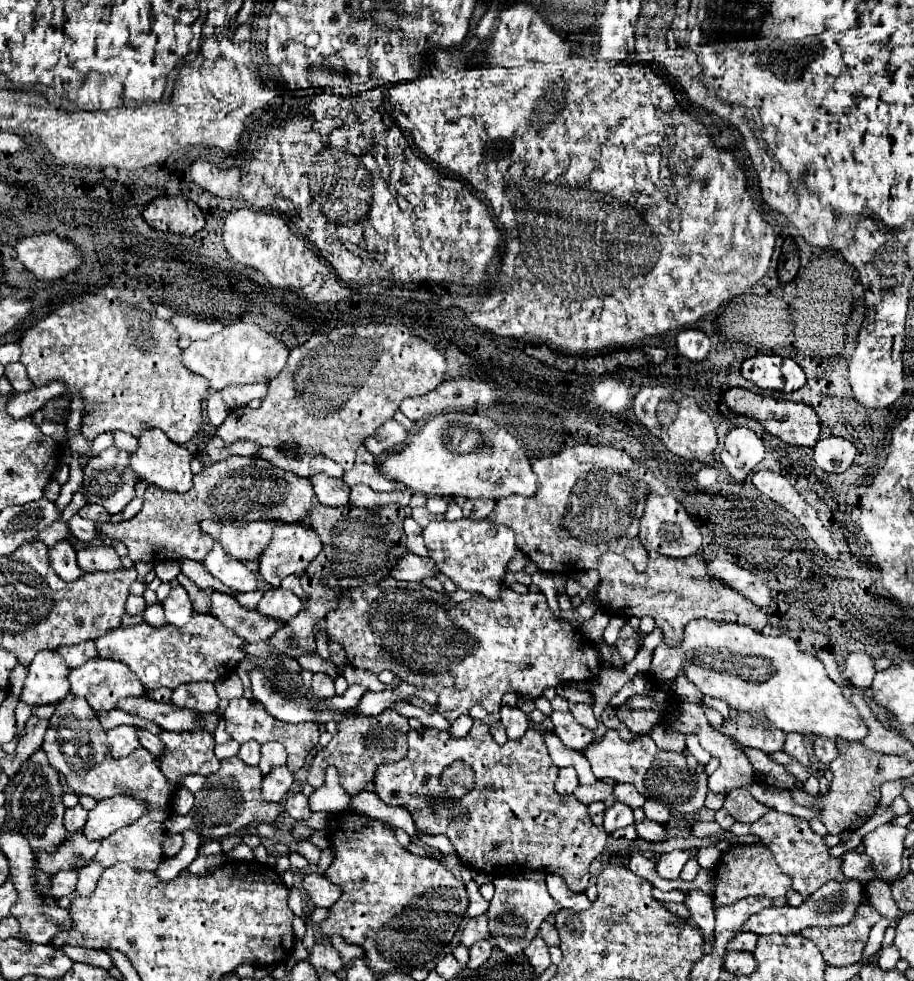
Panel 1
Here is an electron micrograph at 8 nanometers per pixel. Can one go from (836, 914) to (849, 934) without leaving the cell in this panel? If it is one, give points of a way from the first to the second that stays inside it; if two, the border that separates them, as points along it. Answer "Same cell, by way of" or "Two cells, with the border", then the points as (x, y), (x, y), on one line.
Two cells, with the border (801, 934), (807, 928), (843, 927), (847, 925), (847, 922), (854, 920), (858, 909), (865, 904)

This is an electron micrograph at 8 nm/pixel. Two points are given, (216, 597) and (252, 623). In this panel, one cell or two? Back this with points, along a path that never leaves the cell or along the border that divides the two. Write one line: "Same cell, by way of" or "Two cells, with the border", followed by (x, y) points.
Same cell, by way of (231, 612)

